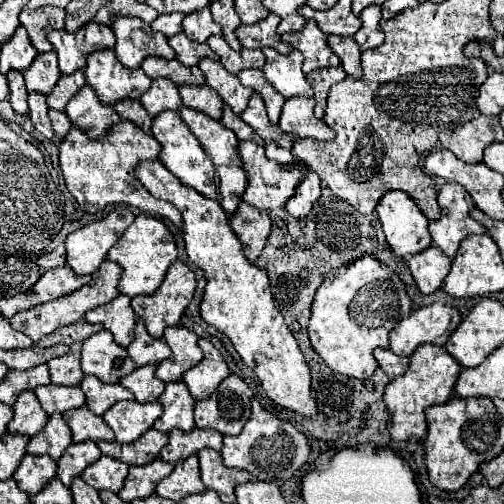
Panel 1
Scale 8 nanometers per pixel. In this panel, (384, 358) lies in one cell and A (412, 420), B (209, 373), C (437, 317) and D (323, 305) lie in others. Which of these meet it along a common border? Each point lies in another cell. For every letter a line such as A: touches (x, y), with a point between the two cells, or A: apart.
A: touches (405, 371)
B: apart
C: touches (397, 354)
D: touches (375, 357)

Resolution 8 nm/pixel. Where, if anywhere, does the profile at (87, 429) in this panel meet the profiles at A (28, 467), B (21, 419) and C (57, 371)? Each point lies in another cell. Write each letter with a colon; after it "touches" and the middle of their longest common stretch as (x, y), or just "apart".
A: apart
B: apart
C: apart

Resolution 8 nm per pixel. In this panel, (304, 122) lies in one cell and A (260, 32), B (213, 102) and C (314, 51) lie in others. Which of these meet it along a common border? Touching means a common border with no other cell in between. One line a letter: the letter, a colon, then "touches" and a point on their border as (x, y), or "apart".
A: apart
B: apart
C: apart

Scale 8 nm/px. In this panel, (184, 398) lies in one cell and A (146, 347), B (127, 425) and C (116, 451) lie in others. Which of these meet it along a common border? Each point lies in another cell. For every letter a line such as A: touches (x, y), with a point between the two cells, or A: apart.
A: apart
B: touches (161, 413)
C: touches (160, 430)

